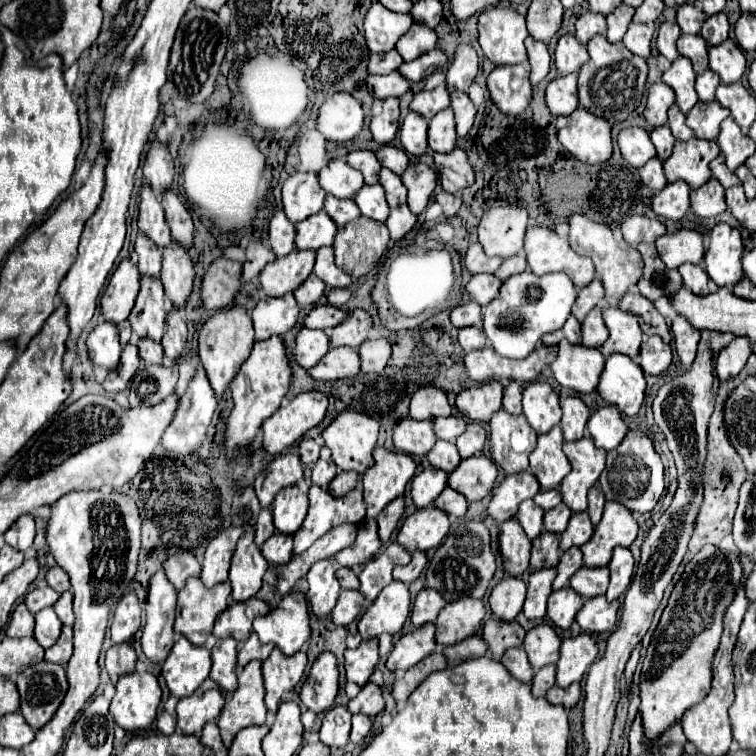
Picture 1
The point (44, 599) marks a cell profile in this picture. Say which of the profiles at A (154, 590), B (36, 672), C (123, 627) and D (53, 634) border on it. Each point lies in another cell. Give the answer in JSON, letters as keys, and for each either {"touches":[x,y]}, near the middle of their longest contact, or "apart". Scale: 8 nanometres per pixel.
{"A":"apart","B":"apart","C":"apart","D":{"touches":[44,608]}}

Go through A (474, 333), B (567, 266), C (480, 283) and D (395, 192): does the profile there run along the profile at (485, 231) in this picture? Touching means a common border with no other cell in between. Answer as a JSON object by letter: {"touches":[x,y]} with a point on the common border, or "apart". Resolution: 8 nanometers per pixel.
{"A":"apart","B":{"touches":[524,239]},"C":"apart","D":"apart"}

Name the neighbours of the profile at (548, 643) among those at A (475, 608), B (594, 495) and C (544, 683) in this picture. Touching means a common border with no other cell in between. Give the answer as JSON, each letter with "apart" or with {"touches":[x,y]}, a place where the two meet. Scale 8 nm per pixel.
{"A":"apart","B":"apart","C":{"touches":[546,665]}}

